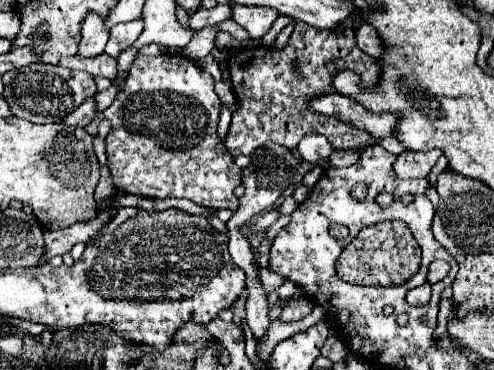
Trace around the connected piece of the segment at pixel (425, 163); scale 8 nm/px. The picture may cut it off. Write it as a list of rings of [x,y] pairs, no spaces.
[[[439,149],[431,151],[405,151],[397,157],[393,169],[399,179],[417,179],[427,177],[437,159],[441,157]]]

